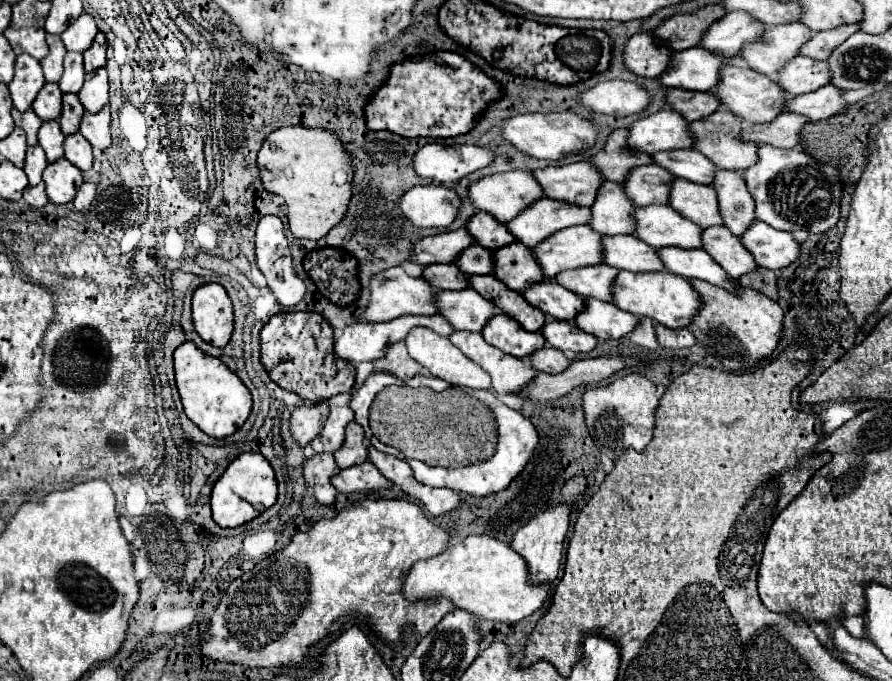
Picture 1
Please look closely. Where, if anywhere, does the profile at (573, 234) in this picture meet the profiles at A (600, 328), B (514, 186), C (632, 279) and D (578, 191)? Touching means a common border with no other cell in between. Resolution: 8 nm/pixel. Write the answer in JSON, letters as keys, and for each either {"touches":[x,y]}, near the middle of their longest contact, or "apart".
{"A":"apart","B":"apart","C":"apart","D":"apart"}

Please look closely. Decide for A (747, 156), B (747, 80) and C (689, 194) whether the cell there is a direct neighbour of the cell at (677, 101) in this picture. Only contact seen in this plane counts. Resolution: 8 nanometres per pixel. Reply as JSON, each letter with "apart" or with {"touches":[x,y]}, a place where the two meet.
{"A":{"touches":[707,116]},"B":{"touches":[717,97]},"C":"apart"}

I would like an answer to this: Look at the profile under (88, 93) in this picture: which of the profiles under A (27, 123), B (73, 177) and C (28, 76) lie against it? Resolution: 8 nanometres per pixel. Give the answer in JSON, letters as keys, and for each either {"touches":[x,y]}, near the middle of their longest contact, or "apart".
{"A":"apart","B":"apart","C":"apart"}

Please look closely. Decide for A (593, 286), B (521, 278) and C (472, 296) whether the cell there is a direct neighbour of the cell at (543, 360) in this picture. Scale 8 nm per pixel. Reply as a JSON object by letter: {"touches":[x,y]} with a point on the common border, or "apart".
{"A":"apart","B":"apart","C":"apart"}

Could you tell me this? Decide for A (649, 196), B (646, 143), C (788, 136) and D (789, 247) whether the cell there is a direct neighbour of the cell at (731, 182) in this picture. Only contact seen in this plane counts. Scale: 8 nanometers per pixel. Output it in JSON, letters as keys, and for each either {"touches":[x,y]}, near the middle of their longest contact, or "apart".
{"A":"apart","B":"apart","C":"apart","D":{"touches":[748,227]}}

